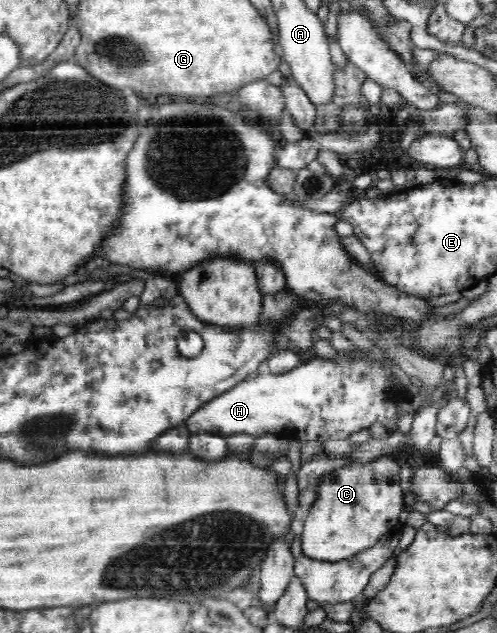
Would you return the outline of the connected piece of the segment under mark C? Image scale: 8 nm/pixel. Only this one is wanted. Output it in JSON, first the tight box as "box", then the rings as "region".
{"box":[301,456,405,562],"region":[[[381,456],[379,460],[366,464],[353,463],[323,476],[318,486],[319,498],[312,504],[313,508],[309,510],[309,516],[304,522],[301,545],[303,554],[320,561],[339,562],[379,542],[379,538],[385,534],[402,529],[399,514],[405,507],[405,500],[403,488],[399,486],[399,470],[399,462],[395,462],[393,457]]]}

